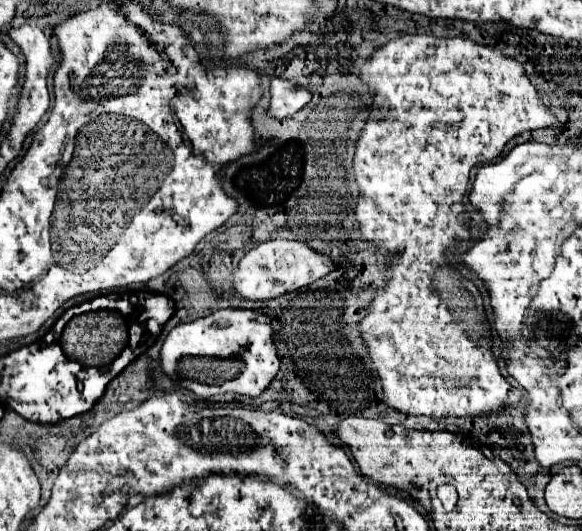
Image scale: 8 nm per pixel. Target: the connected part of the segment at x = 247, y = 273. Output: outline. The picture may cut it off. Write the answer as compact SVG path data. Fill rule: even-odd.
M273 239L259 243L257 247L253 247L243 255L237 269L233 271L233 293L247 301L269 301L281 297L283 293L311 285L333 269L335 265L331 263L329 257L315 253L305 243L289 239Z

